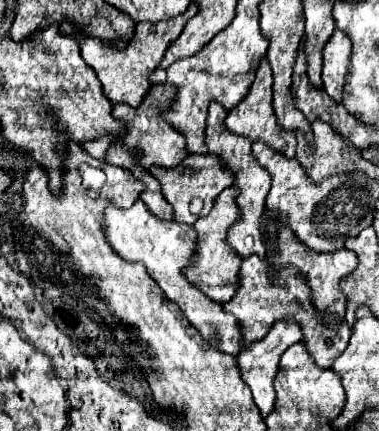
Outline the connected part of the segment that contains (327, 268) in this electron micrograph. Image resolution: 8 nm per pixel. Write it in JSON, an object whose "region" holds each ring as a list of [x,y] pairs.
{"region":[[[282,227],[278,231],[278,251],[272,253],[268,243],[266,243],[266,257],[270,259],[270,263],[284,263],[284,265],[296,265],[300,269],[300,273],[306,273],[308,285],[312,289],[312,303],[316,307],[318,313],[336,313],[338,317],[344,315],[346,309],[346,297],[344,293],[340,293],[340,279],[346,277],[348,273],[352,273],[352,269],[356,269],[356,255],[348,249],[340,249],[340,251],[332,251],[332,253],[318,253],[308,249],[302,241],[296,239],[296,235],[292,235],[292,229]]]}

